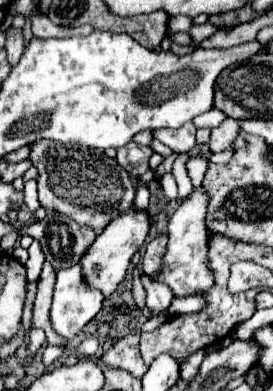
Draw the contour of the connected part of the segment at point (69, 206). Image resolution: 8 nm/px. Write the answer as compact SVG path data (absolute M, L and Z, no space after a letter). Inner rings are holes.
M43 139L31 145L31 163L39 169L41 207L69 215L81 227L103 231L111 219L127 213L133 205L135 191L129 175L99 149Z

